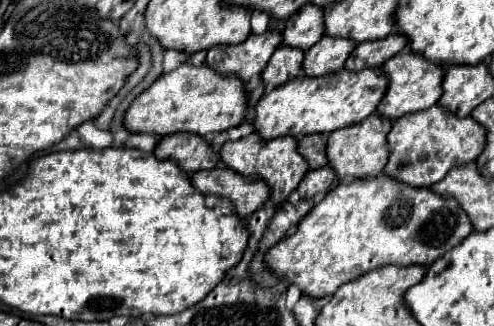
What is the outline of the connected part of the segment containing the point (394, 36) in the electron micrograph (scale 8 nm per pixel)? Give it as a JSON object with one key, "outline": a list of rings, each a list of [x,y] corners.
{"outline":[[[393,31],[387,39],[377,39],[375,43],[361,43],[359,47],[355,47],[345,67],[349,71],[361,71],[365,67],[381,67],[387,59],[391,59],[405,47],[407,47],[407,39],[403,39],[399,31]]]}

